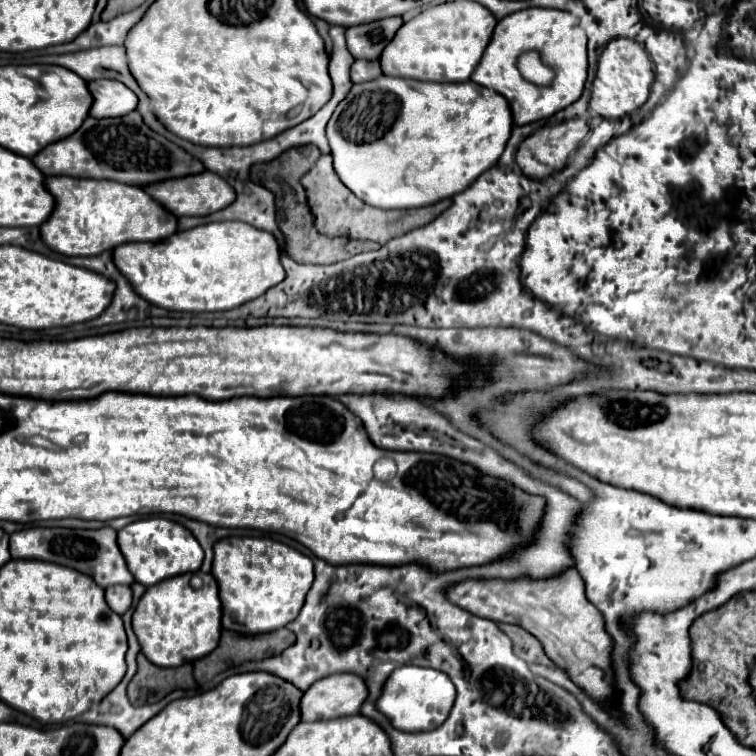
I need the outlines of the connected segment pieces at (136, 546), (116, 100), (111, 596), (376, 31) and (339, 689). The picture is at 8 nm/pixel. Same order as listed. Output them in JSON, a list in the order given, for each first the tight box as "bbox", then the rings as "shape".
[{"bbox":[118,517,204,587],"shape":[[[164,517],[140,519],[126,525],[124,529],[118,531],[118,547],[134,579],[146,587],[152,587],[164,579],[170,579],[182,573],[198,571],[204,559],[202,547],[198,545],[196,537],[186,527]]]},{"bbox":[88,79,136,119],"shape":[[[96,79],[88,83],[88,91],[92,95],[90,117],[104,119],[104,117],[120,117],[136,109],[136,95],[114,79]]]},{"bbox":[106,585,132,615],"shape":[[[114,585],[106,589],[106,601],[112,611],[124,615],[132,605],[132,589],[126,585]]]},{"bbox":[346,17,402,59],"shape":[[[400,17],[372,21],[346,29],[348,51],[356,59],[378,59],[382,49],[392,41],[394,33],[402,27]]]},{"bbox":[300,673,366,721],"shape":[[[338,673],[316,681],[300,699],[300,721],[326,721],[356,715],[366,699],[366,685],[354,673]]]}]

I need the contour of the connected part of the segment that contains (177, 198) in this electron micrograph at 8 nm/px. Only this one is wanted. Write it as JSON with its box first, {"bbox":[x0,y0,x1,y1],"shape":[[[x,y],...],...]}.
{"bbox":[142,171,234,217],"shape":[[[202,171],[196,175],[174,177],[168,181],[158,181],[154,185],[144,185],[142,191],[146,191],[154,201],[158,201],[162,207],[166,207],[166,211],[174,213],[176,217],[210,215],[214,211],[224,209],[230,201],[234,201],[234,189],[230,189],[230,185],[226,185],[226,181],[222,181],[222,177],[218,177],[212,171]]]}

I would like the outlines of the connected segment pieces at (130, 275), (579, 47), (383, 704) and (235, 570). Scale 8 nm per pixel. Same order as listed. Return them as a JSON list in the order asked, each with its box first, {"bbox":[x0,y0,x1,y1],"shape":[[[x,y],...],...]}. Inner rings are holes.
[{"bbox":[112,221,284,313],"shape":[[[240,221],[200,225],[158,243],[122,243],[112,249],[112,261],[142,299],[188,313],[234,309],[284,279],[276,239]]]},{"bbox":[472,9,588,125],"shape":[[[524,9],[512,15],[506,15],[494,27],[492,39],[472,73],[472,81],[502,93],[512,109],[516,125],[528,125],[538,119],[546,119],[556,111],[572,105],[580,99],[584,83],[588,77],[588,59],[586,59],[586,33],[580,27],[578,17],[568,15],[560,9]],[[538,51],[544,65],[554,69],[554,79],[550,85],[534,85],[526,81],[518,71],[518,59],[528,53]]]},{"bbox":[376,667,456,733],"shape":[[[398,667],[386,679],[376,709],[388,717],[394,729],[404,733],[424,733],[440,727],[456,701],[456,687],[442,671],[428,667]]]},{"bbox":[212,537,314,635],"shape":[[[226,537],[216,541],[212,575],[220,587],[222,627],[248,635],[270,633],[294,621],[314,581],[310,557],[264,537]]]}]

